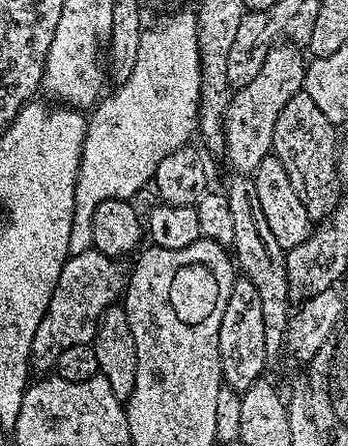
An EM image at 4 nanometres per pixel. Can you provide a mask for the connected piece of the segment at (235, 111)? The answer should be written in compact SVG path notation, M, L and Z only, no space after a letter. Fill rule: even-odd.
M276 43L269 54L265 54L265 62L261 62L257 78L232 95L231 105L223 120L223 142L225 157L235 167L236 173L254 173L256 166L272 155L273 126L277 126L277 114L285 110L285 102L289 102L293 94L304 91L305 59L293 45L283 43Z

